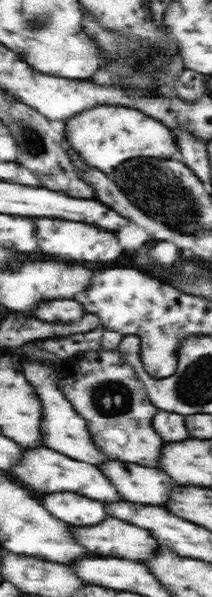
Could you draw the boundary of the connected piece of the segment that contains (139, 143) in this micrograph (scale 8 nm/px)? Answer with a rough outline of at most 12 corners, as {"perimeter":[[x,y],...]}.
{"perimeter":[[102,105],[61,127],[104,173],[134,157],[172,160],[174,131]]}

